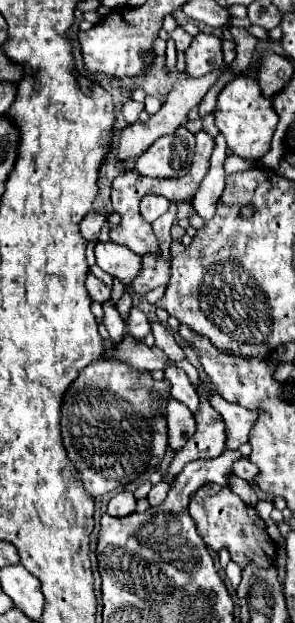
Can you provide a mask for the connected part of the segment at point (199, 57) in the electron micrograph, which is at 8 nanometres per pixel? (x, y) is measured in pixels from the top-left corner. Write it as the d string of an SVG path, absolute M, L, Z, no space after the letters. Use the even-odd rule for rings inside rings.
M206 33L196 35L186 51L186 75L202 77L220 69L222 65L222 39Z

